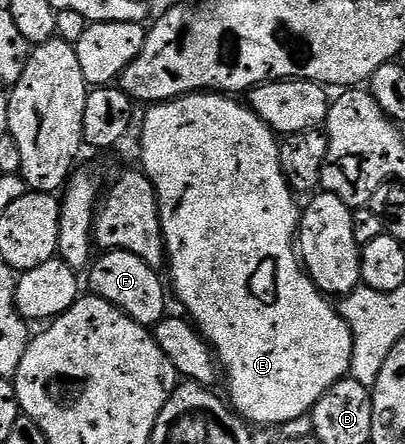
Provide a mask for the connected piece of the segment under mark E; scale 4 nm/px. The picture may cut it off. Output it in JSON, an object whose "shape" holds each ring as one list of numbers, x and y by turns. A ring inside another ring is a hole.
{"shape":[[201,92,199,94,186,94,182,98,174,98,170,102,157,102,149,105,148,110,144,114,144,127,140,130,140,162,145,176,154,184,156,195,158,196,158,204,160,205,160,223,162,224,162,232,164,233,164,249,166,251,166,270,172,273,172,282,170,278,170,286,176,289,176,294,180,297,182,305,188,309,187,317,194,323,197,331,202,335,205,342,214,351,214,357,222,367,222,374,228,377,228,394,230,405,245,422,256,426,284,426,287,422,296,422,300,417,311,415,312,409,318,404,318,400,322,400,322,396,328,389,334,385,338,380,349,377,352,369,352,353,354,352,354,342,352,340,352,333,346,324,339,309,321,292,320,289,312,283,312,277,309,276,307,270,302,268,302,263,298,257,298,231,300,229,300,215,302,213,301,203,296,203,297,195,294,193,291,186,288,185,286,176,282,172,282,164,280,163,280,142,277,135,272,129,266,125,259,116,257,116,251,106,245,104,243,101,237,100,235,97,221,94,219,92]]}

